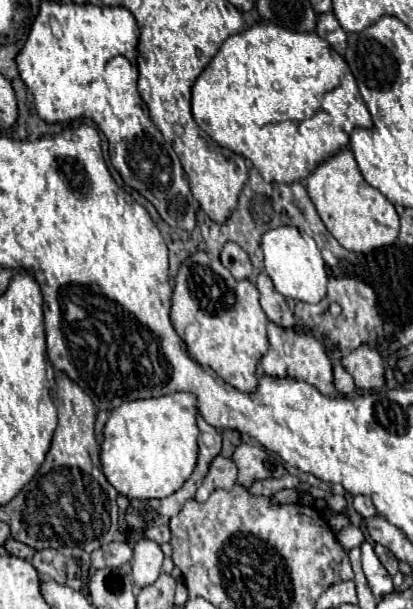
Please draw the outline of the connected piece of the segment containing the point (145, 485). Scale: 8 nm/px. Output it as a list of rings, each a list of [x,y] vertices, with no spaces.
[[[172,393],[156,399],[128,401],[110,413],[104,427],[100,461],[110,485],[130,499],[168,497],[192,475],[198,461],[196,395]]]

